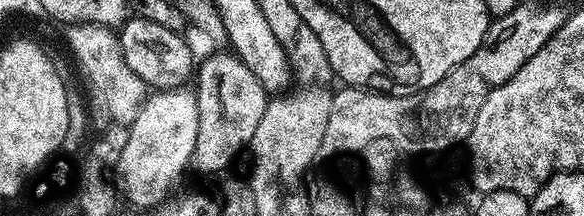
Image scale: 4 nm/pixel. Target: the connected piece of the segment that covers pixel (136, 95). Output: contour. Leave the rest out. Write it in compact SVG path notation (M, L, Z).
M80 22L69 27L64 38L68 43L69 53L76 63L77 69L86 73L92 89L98 93L100 101L106 105L115 123L129 124L136 120L148 97L148 87L132 68L128 68L128 60L124 60L124 52L118 43L118 34L111 27L97 26L95 22Z

